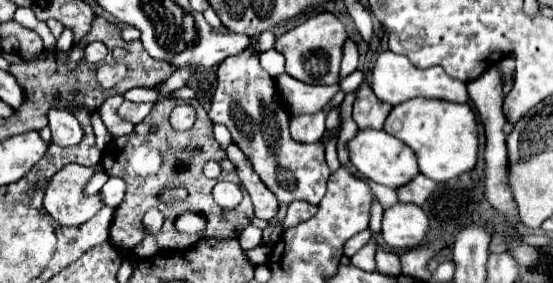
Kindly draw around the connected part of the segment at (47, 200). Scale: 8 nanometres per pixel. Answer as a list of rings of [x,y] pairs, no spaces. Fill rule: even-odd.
[[[102,163],[94,167],[66,165],[44,185],[44,207],[58,225],[84,223],[104,207],[100,193],[86,197],[84,187],[94,173],[102,171]]]

